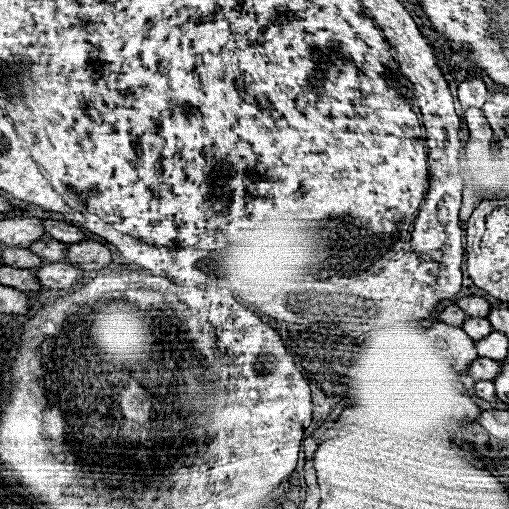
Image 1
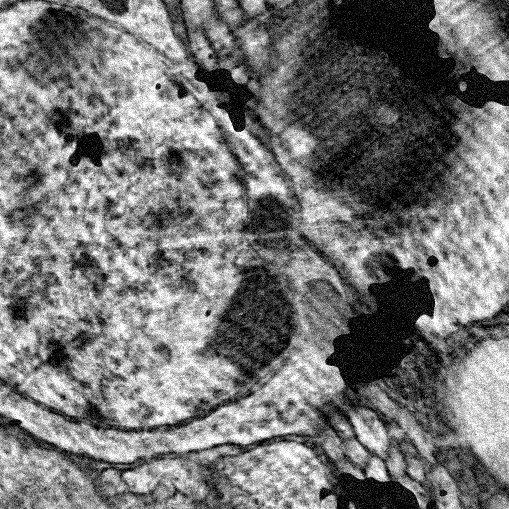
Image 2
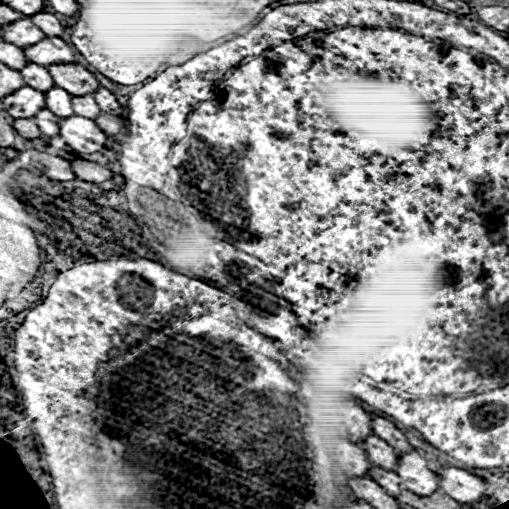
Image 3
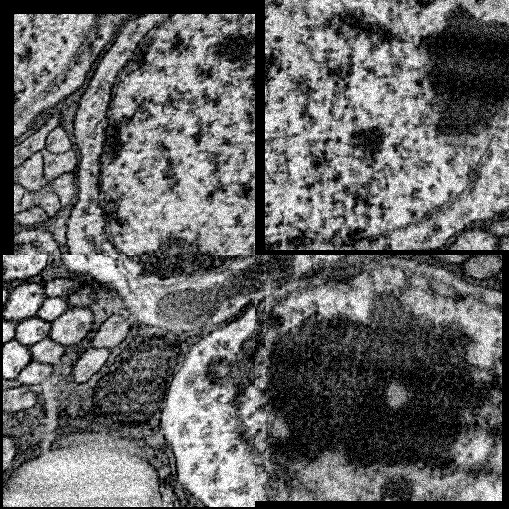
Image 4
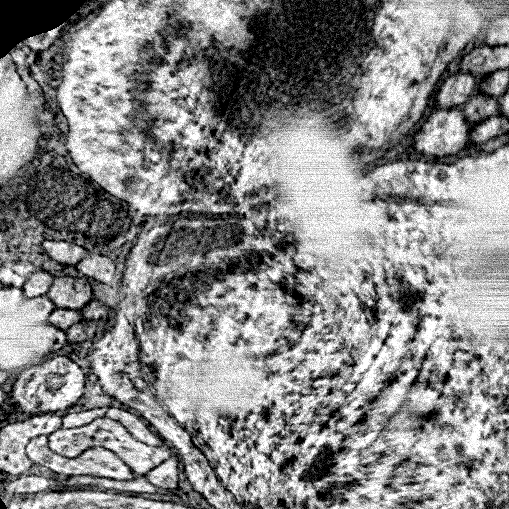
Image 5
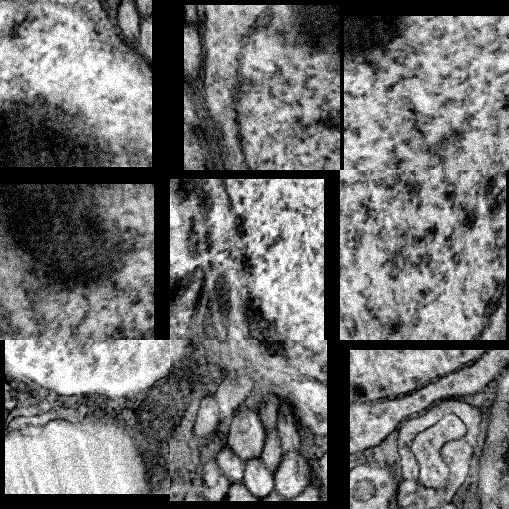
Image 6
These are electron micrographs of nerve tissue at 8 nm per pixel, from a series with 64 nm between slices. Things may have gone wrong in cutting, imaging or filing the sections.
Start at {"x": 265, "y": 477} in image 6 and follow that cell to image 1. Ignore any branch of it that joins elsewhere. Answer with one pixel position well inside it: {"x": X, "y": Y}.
{"x": 496, "y": 346}

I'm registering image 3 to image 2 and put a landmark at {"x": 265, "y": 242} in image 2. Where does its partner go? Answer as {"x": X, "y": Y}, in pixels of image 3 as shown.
{"x": 251, "y": 270}

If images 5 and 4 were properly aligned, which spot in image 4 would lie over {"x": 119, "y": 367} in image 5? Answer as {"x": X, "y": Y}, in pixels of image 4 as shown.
{"x": 93, "y": 247}

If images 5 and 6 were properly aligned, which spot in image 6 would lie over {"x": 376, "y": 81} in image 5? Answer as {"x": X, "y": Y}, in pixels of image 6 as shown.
{"x": 97, "y": 100}

